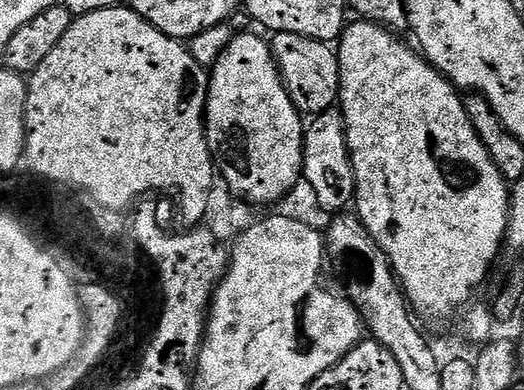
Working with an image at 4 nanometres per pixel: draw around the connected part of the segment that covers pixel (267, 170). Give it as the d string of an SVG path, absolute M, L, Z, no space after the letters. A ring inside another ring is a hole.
M236 33L231 42L221 52L219 59L209 70L209 81L207 84L207 104L205 107L205 125L207 127L207 137L213 143L213 157L217 163L217 174L223 179L236 199L247 204L256 202L259 206L267 206L270 202L279 202L295 185L300 185L303 177L303 132L305 129L304 119L301 117L299 109L293 104L289 92L283 87L283 77L279 74L279 66L275 62L275 55L271 52L271 43L265 37L258 38L255 34Z

